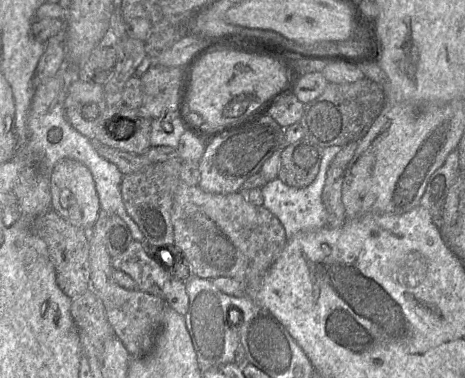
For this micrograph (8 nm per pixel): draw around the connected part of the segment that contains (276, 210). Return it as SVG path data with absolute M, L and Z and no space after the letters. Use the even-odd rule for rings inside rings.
M330 146L323 150L319 172L315 180L305 188L288 186L278 177L269 181L261 188L264 202L263 206L275 215L286 231L288 240L298 232L311 232L327 226L328 212L322 201L322 193L326 182L327 171L334 158L340 151L339 146Z

